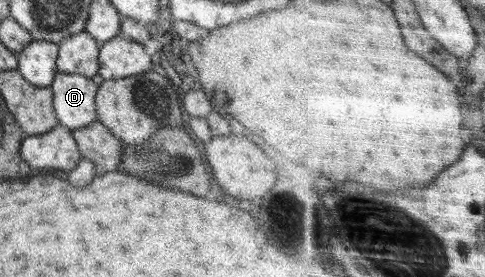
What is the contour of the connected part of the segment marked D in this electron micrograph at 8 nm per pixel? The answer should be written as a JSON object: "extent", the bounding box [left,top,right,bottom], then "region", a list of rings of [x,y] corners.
{"extent":[51,72,99,130],"region":[[[58,72],[51,83],[51,89],[59,124],[73,130],[97,121],[95,97],[99,86],[92,78]]]}

